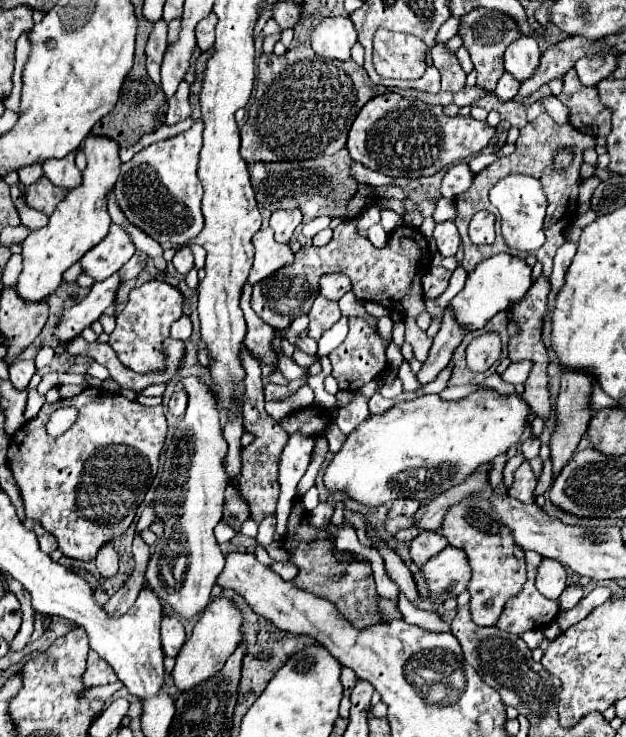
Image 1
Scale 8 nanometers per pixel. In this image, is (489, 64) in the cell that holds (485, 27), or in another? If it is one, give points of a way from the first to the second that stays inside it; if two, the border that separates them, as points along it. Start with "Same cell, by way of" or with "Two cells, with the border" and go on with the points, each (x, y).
Same cell, by way of (479, 50)

